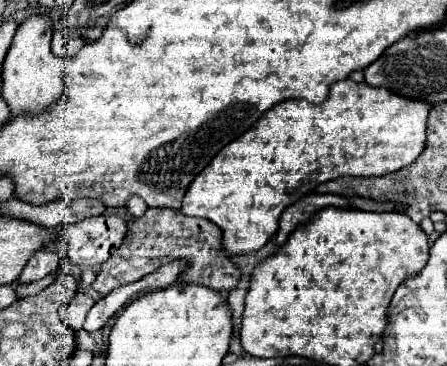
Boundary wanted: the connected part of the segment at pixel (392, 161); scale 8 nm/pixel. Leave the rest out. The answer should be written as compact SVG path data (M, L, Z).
M353 79L333 83L323 105L311 105L301 99L281 101L265 111L249 131L237 137L237 141L231 141L217 157L213 157L213 161L193 179L193 185L189 185L181 211L215 223L221 229L221 243L227 255L259 251L277 233L281 213L309 195L317 185L343 175L379 177L413 163L425 149L429 109L431 105L425 105L423 101L409 101L387 89L355 83Z

